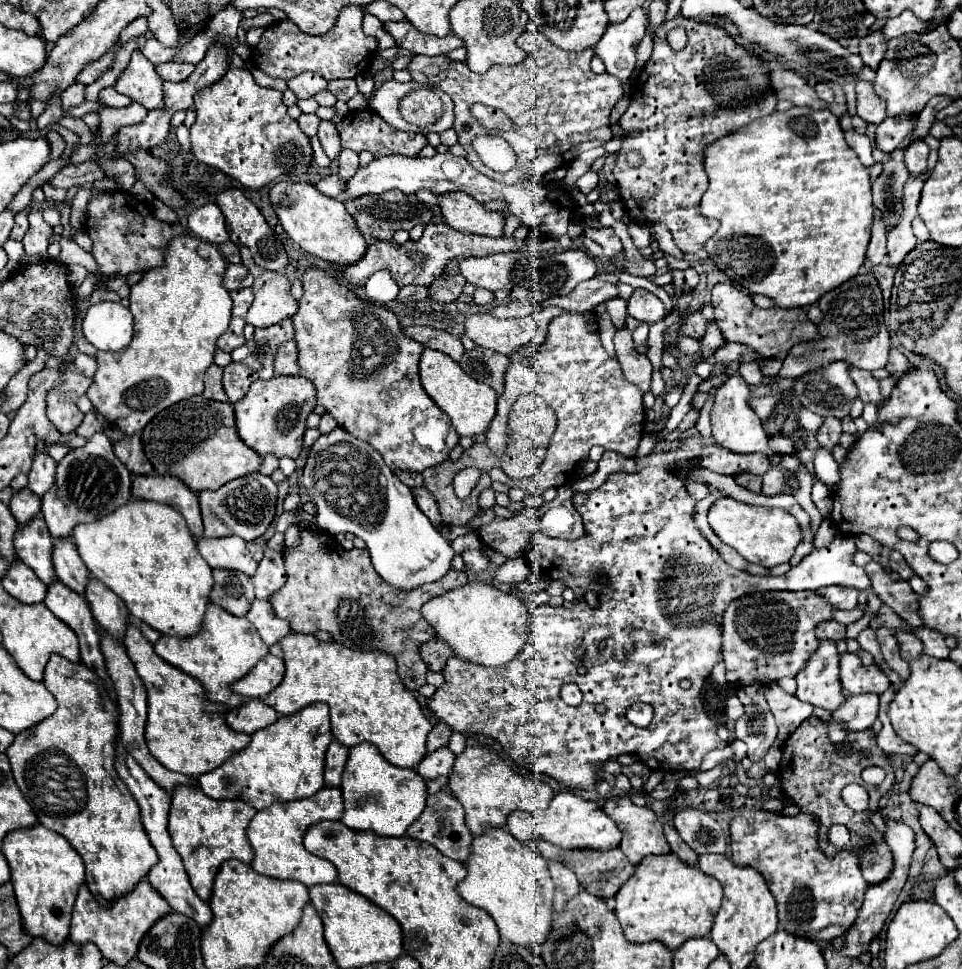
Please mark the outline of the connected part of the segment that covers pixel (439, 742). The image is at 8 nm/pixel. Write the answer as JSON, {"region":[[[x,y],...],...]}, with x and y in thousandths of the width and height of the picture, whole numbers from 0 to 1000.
{"region":[[[453,746],[445,759],[445,775],[449,777],[457,771],[464,771],[468,759],[470,759],[470,752],[464,746]]]}

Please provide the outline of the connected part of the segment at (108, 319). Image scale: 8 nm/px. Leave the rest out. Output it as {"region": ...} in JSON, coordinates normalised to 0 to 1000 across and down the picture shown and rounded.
{"region":[[[102,313],[91,317],[85,340],[100,360],[125,362],[137,352],[139,329],[135,319],[125,313]]]}

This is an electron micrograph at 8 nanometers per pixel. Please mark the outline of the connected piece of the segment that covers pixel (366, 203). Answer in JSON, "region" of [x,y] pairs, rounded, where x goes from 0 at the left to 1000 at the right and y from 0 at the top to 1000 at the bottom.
{"region":[[[407,195],[407,197],[401,197],[397,201],[378,201],[378,203],[372,203],[372,205],[364,205],[358,209],[362,220],[368,224],[368,228],[372,230],[372,236],[374,240],[383,247],[383,249],[389,249],[389,247],[397,247],[397,249],[405,249],[407,243],[416,236],[422,236],[426,238],[428,234],[437,232],[437,230],[447,230],[449,224],[451,224],[451,218],[449,214],[437,209],[432,205],[432,201],[422,201],[414,195]]]}

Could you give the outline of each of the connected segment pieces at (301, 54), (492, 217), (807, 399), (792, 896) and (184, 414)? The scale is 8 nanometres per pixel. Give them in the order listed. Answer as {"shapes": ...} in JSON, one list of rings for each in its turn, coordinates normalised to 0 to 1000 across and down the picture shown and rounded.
{"shapes":[[[[362,5],[353,11],[349,26],[339,36],[326,36],[326,38],[314,34],[299,20],[289,22],[272,34],[270,44],[262,53],[262,63],[277,77],[291,79],[291,82],[304,82],[316,73],[326,73],[341,84],[358,82],[358,79],[372,79],[385,71],[389,53],[393,49],[391,38],[378,36],[376,18],[378,18],[376,7]]],[[[482,197],[462,199],[457,203],[457,214],[464,230],[476,238],[505,243],[505,245],[524,243],[524,230],[526,230],[524,222],[505,216],[501,209],[493,207]]],[[[869,373],[848,385],[834,387],[825,397],[827,412],[848,428],[881,430],[886,414],[892,410],[892,399],[888,399],[881,381],[879,373]]],[[[771,837],[759,849],[759,876],[761,889],[767,895],[786,897],[798,911],[807,932],[809,932],[809,950],[811,957],[823,965],[838,967],[844,971],[865,973],[869,967],[875,967],[888,953],[896,928],[900,922],[900,907],[896,907],[896,899],[888,895],[888,880],[875,878],[867,886],[861,886],[850,874],[850,847],[846,841],[832,839],[827,843],[817,843],[800,837]]],[[[210,408],[187,414],[164,426],[148,445],[148,461],[164,490],[181,490],[200,507],[227,505],[241,494],[270,484],[272,474],[247,451],[239,416],[218,414]]]]}

